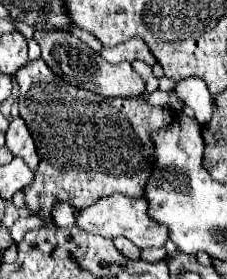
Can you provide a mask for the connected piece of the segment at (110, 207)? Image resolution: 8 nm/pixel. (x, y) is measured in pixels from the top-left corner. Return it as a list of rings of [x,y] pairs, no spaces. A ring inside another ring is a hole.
[[[115,193],[115,195],[99,199],[91,207],[75,211],[75,225],[79,229],[87,231],[87,233],[101,235],[105,239],[127,237],[139,249],[145,249],[145,247],[163,247],[169,241],[169,229],[163,227],[161,223],[157,223],[155,219],[151,219],[147,211],[149,211],[149,201],[145,197],[133,199],[133,197],[125,197],[125,195]]]

